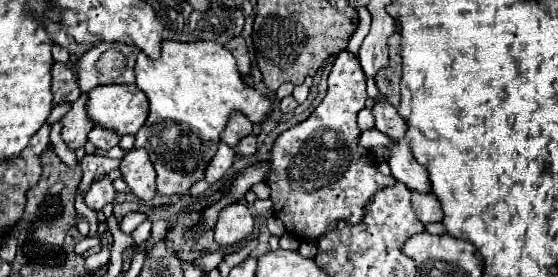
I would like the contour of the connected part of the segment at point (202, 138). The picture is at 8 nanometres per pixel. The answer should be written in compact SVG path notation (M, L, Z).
M168 40L162 46L162 56L158 60L150 60L146 54L138 54L136 60L136 86L148 96L150 102L150 116L148 122L136 134L136 148L144 148L150 154L150 160L156 168L156 190L164 196L190 196L190 188L204 180L204 172L214 158L220 132L226 128L230 116L234 112L244 114L252 124L264 124L270 120L272 114L272 100L250 88L240 78L238 66L234 56L220 44L214 42L174 42Z

